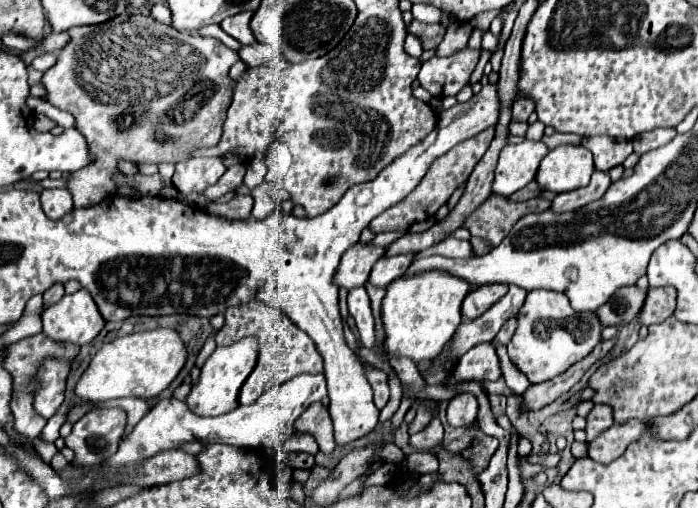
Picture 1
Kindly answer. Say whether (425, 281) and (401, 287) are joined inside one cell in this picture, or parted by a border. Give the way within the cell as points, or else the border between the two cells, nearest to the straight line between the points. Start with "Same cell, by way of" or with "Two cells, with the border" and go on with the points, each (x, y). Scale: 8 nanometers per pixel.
Same cell, by way of (413, 283)

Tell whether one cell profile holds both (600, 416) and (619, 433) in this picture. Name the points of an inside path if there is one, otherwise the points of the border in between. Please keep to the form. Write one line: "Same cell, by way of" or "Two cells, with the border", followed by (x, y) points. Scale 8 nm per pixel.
Two cells, with the border (589, 445), (597, 437), (599, 437), (601, 433), (604, 433), (606, 432), (606, 430), (609, 430), (615, 423)

